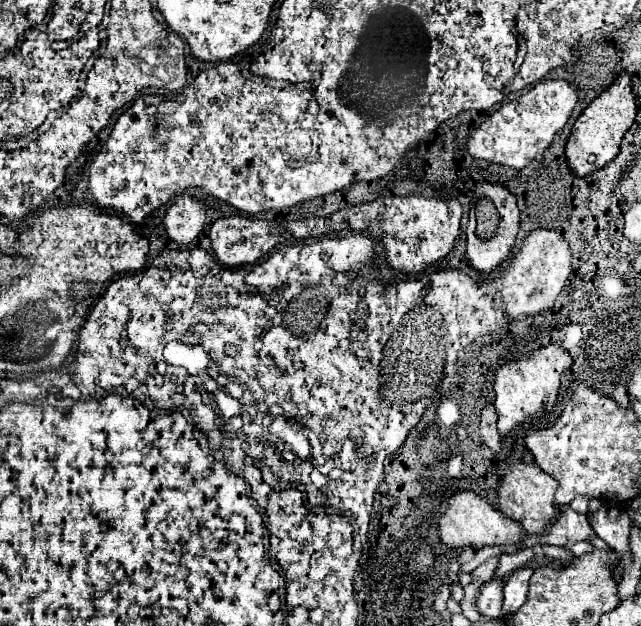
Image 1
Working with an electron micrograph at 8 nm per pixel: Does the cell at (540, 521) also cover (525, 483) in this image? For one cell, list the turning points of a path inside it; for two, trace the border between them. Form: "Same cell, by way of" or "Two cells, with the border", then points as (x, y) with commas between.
Same cell, by way of (533, 503)

